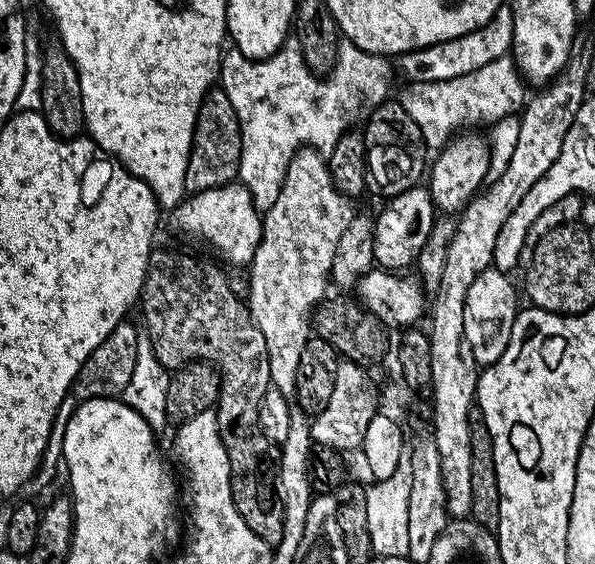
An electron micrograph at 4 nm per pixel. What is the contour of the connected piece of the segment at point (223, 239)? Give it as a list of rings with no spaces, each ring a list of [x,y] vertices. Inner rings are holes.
[[[231,184],[190,194],[176,211],[178,222],[186,234],[207,242],[214,250],[219,250],[235,267],[242,268],[253,262],[254,253],[262,239],[263,215],[254,206],[252,196],[241,184]]]

